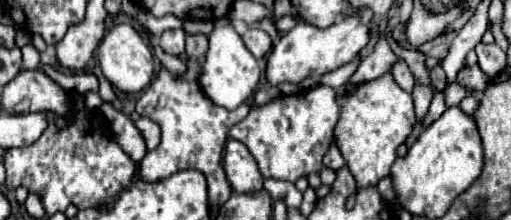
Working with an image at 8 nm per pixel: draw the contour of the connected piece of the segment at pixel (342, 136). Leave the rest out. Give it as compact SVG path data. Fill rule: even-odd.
M390 73L384 77L364 83L348 97L338 97L340 103L340 119L334 129L338 147L350 169L356 187L376 187L380 179L390 175L390 167L396 161L398 147L408 139L412 127L416 123L414 103L410 93L400 89Z

